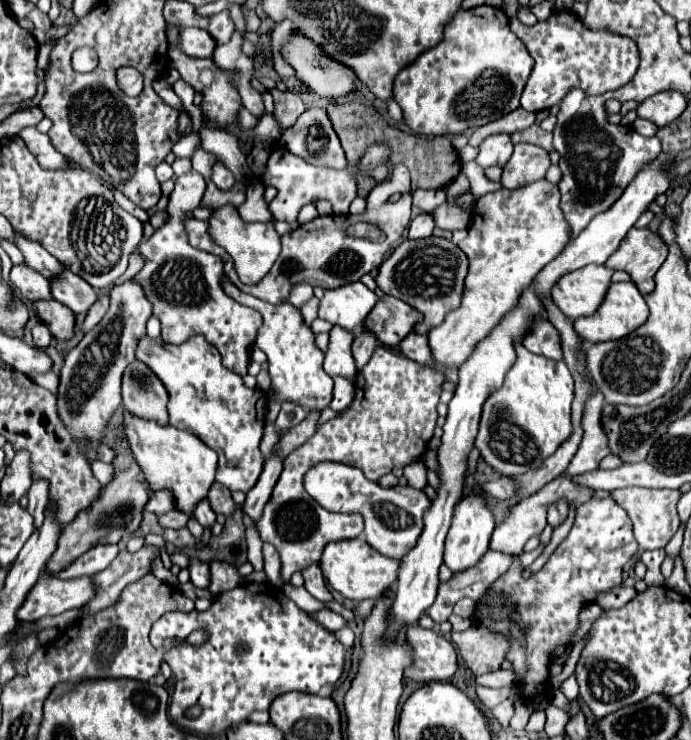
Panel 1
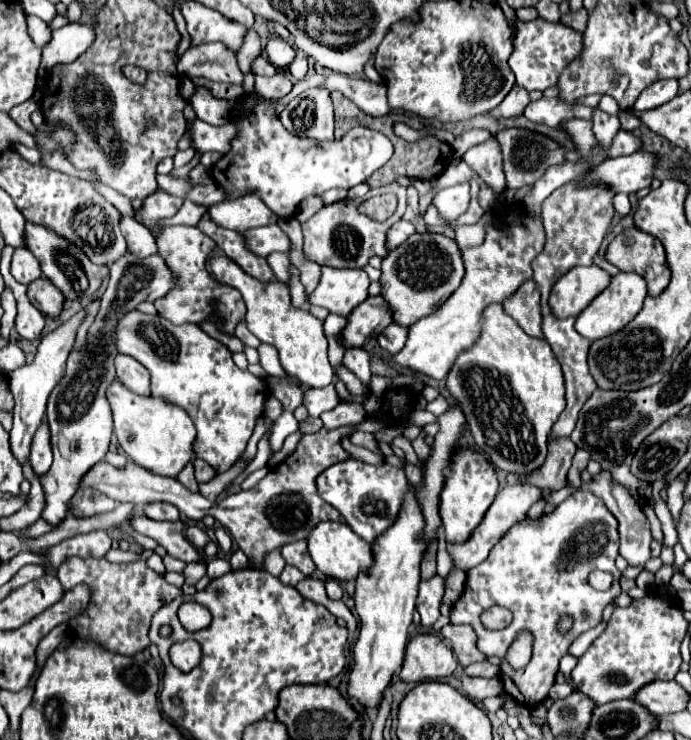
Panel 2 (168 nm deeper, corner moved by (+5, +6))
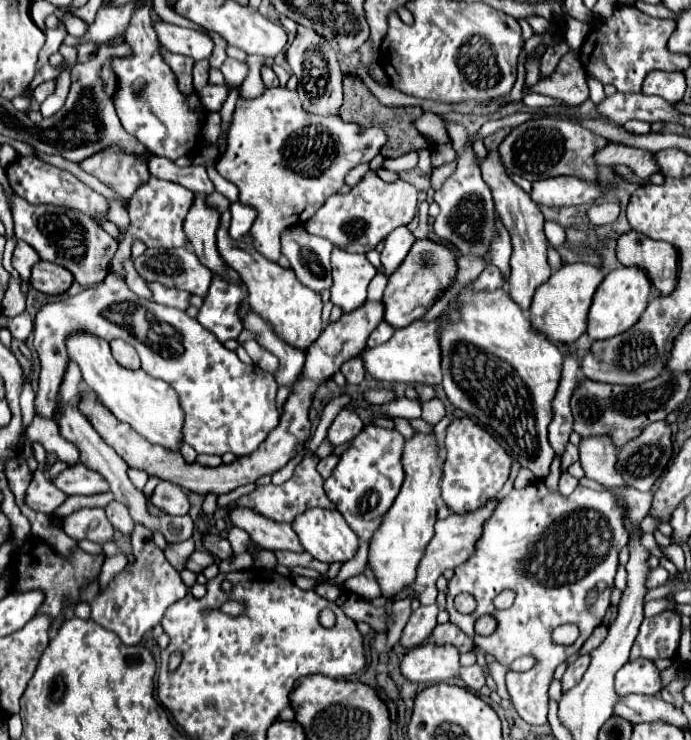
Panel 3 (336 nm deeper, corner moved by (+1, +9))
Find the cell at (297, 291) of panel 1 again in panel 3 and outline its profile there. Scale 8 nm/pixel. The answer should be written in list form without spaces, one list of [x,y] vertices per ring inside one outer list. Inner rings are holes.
[[[278,87],[266,89],[260,97],[254,99],[238,97],[234,121],[228,131],[228,145],[224,155],[216,161],[216,171],[238,187],[240,203],[250,205],[258,211],[258,219],[250,229],[252,245],[266,259],[278,261],[282,257],[280,233],[286,227],[306,223],[316,213],[316,209],[320,209],[320,205],[324,205],[324,201],[344,185],[346,173],[360,163],[370,163],[386,143],[388,135],[378,127],[362,129],[360,125],[340,121],[340,117],[316,117],[304,113],[304,109],[300,109],[296,91]]]

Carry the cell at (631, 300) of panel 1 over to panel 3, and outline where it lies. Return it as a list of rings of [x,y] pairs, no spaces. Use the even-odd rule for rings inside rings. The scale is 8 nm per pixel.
[[[618,267],[614,271],[610,271],[604,281],[600,283],[598,291],[594,293],[594,301],[588,313],[588,335],[590,339],[608,339],[614,337],[616,333],[624,333],[628,331],[638,317],[642,315],[642,311],[648,305],[648,297],[650,297],[652,289],[650,289],[650,279],[648,275],[638,269],[638,267]]]

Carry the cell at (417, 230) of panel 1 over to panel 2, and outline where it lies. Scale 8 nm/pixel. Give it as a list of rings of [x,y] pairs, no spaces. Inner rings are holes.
[[[400,220],[398,224],[394,224],[394,226],[388,230],[388,240],[386,240],[388,252],[392,252],[392,248],[398,248],[400,244],[404,244],[412,234],[414,234],[412,222]]]

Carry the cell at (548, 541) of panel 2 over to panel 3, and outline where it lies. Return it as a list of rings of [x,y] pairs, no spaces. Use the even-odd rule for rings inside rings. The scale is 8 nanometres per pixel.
[[[534,481],[524,489],[512,489],[512,493],[500,501],[488,525],[484,525],[484,537],[480,539],[476,553],[464,565],[456,567],[446,593],[450,621],[468,633],[476,647],[494,655],[502,665],[510,665],[524,655],[536,659],[536,665],[530,671],[518,673],[510,669],[506,675],[514,709],[526,723],[546,723],[548,689],[554,669],[574,655],[594,627],[602,623],[606,609],[610,607],[618,551],[626,547],[626,543],[628,533],[620,521],[620,509],[616,509],[616,501],[612,501],[608,493],[576,487],[572,495],[562,497],[560,493],[548,493],[544,483]],[[540,541],[542,547],[536,547]],[[598,581],[604,581],[608,591],[598,597],[592,609],[586,609],[586,593],[594,589]],[[506,589],[516,593],[514,605],[504,611],[494,609],[494,597]],[[458,593],[470,593],[476,599],[478,607],[472,615],[460,615],[454,609],[454,597]],[[490,613],[498,623],[496,631],[486,637],[478,635],[474,631],[476,621]],[[562,623],[576,623],[580,627],[580,637],[570,647],[552,641],[552,631]]]

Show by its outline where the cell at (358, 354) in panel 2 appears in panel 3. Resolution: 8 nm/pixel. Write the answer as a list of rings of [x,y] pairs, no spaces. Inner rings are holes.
[[[354,357],[354,359],[350,359],[350,361],[346,361],[344,365],[342,365],[342,369],[340,369],[342,373],[344,373],[344,377],[346,377],[346,381],[348,383],[352,383],[352,385],[358,385],[358,383],[362,383],[362,379],[364,379],[364,365],[362,365],[362,359],[360,357]]]

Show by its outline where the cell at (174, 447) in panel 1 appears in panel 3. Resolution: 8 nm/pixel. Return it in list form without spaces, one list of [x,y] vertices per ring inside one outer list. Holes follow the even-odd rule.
[[[80,333],[68,337],[66,345],[68,345],[68,355],[80,365],[86,385],[98,395],[100,403],[104,403],[118,421],[128,423],[136,433],[140,433],[142,437],[146,437],[156,445],[162,445],[164,449],[180,451],[184,441],[182,435],[184,411],[178,393],[166,381],[154,379],[142,369],[130,371],[120,367],[110,353],[110,345],[100,337]]]

